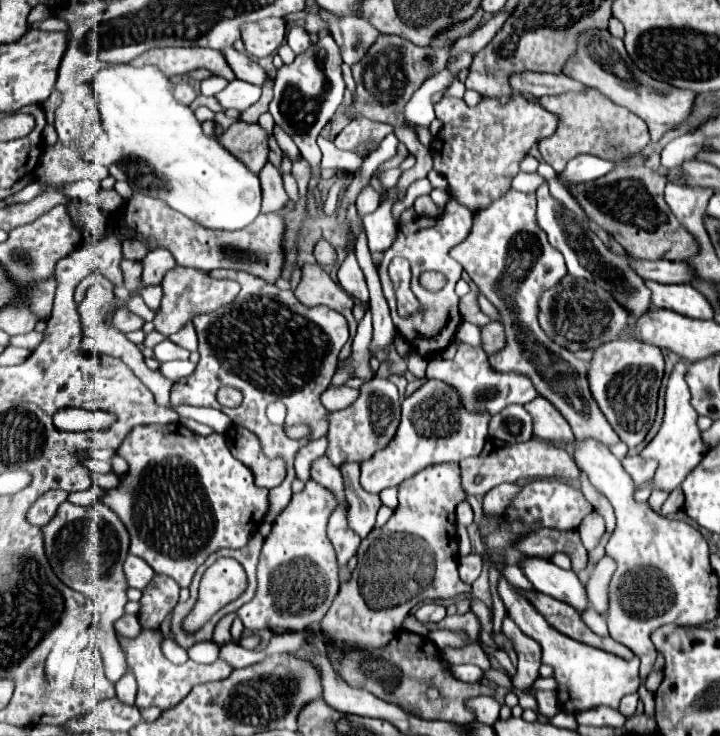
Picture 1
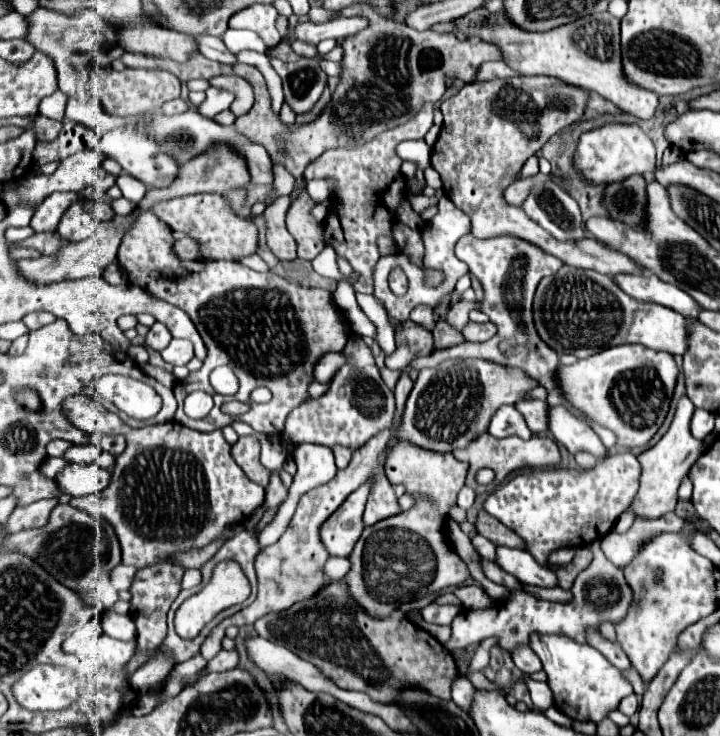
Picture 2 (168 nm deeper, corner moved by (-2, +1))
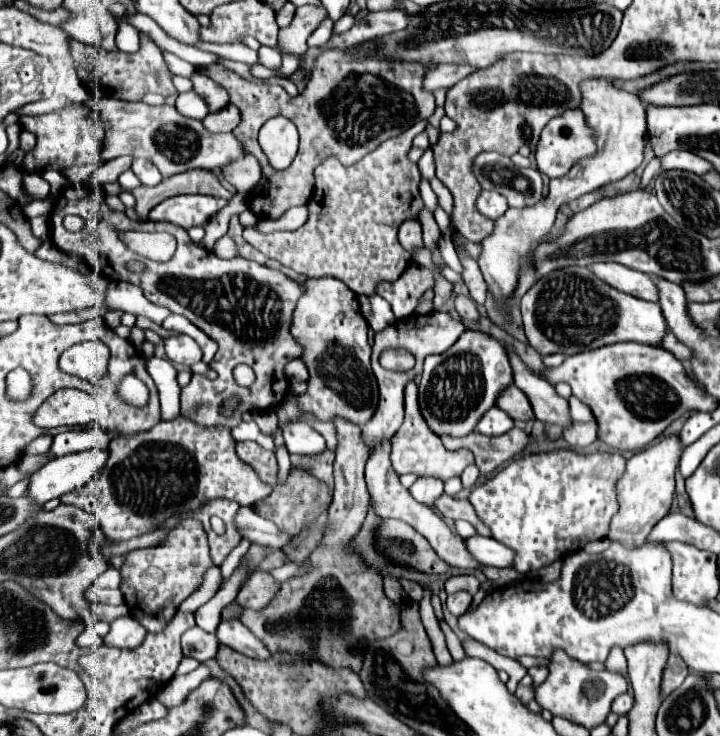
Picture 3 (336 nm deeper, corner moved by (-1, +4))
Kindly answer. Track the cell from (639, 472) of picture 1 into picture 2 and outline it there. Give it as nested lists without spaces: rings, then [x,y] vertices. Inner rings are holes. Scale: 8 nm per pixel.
[[[624,451],[618,455],[608,457],[606,461],[598,463],[592,471],[570,471],[570,469],[532,469],[522,475],[516,475],[512,481],[496,489],[494,493],[488,495],[484,509],[496,517],[500,523],[516,531],[524,541],[526,541],[526,551],[532,553],[532,557],[538,563],[546,563],[550,551],[560,549],[560,547],[578,547],[578,545],[588,545],[598,537],[604,537],[618,515],[630,507],[630,501],[634,501],[638,493],[638,477],[640,477],[642,467],[638,465],[638,459],[634,453]]]

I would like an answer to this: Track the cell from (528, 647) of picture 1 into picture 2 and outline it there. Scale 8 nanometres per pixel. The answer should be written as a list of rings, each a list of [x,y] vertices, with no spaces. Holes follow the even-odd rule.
[[[520,645],[520,647],[514,649],[514,653],[510,653],[510,655],[512,655],[512,661],[516,663],[516,667],[518,667],[520,671],[524,671],[524,673],[536,673],[536,671],[542,669],[540,659],[536,657],[536,653],[534,653],[528,645]]]

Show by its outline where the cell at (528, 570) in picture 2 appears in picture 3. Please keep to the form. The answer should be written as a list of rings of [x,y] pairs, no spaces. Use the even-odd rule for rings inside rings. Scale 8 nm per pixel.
[[[475,534],[471,538],[465,538],[465,546],[469,546],[469,554],[473,554],[473,558],[477,558],[477,562],[481,562],[483,566],[507,568],[513,564],[513,550],[493,538]]]

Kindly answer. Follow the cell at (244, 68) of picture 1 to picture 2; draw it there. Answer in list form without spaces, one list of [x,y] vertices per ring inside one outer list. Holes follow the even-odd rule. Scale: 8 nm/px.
[[[202,35],[202,37],[196,37],[196,41],[198,41],[198,47],[200,47],[200,53],[206,59],[212,59],[212,61],[218,61],[218,63],[224,63],[224,65],[236,65],[238,63],[236,55],[226,49],[222,39]]]

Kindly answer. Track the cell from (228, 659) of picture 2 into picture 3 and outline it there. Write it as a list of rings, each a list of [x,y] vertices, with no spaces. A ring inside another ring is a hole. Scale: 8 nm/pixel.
[[[201,664],[197,670],[185,674],[185,676],[175,676],[171,678],[157,693],[156,699],[163,706],[170,708],[177,706],[179,702],[185,700],[185,696],[195,690],[205,678],[209,678],[209,670]]]

